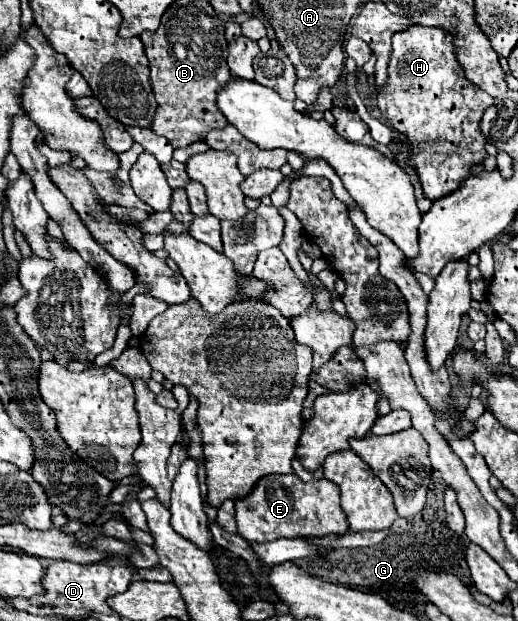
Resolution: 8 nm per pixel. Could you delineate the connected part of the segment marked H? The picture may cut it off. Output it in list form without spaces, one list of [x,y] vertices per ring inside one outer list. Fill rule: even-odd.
[[[410,25],[408,29],[394,33],[388,79],[378,89],[376,99],[382,121],[386,121],[392,129],[412,141],[410,145],[414,155],[410,159],[410,165],[416,167],[424,195],[432,201],[452,193],[452,189],[456,189],[470,175],[470,167],[484,159],[486,137],[484,133],[480,133],[480,117],[484,115],[484,109],[494,103],[494,99],[488,97],[488,93],[484,93],[482,89],[476,89],[476,85],[472,85],[464,77],[464,69],[460,69],[460,63],[456,61],[456,47],[452,47],[452,33],[422,25]]]

